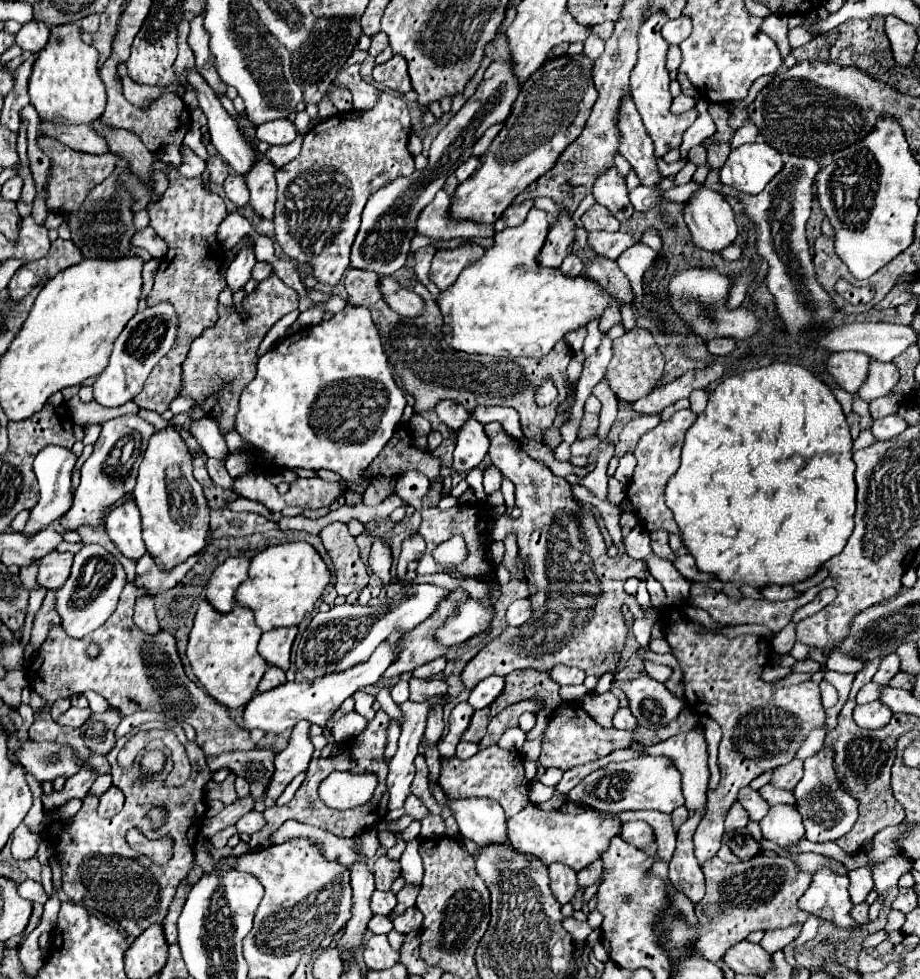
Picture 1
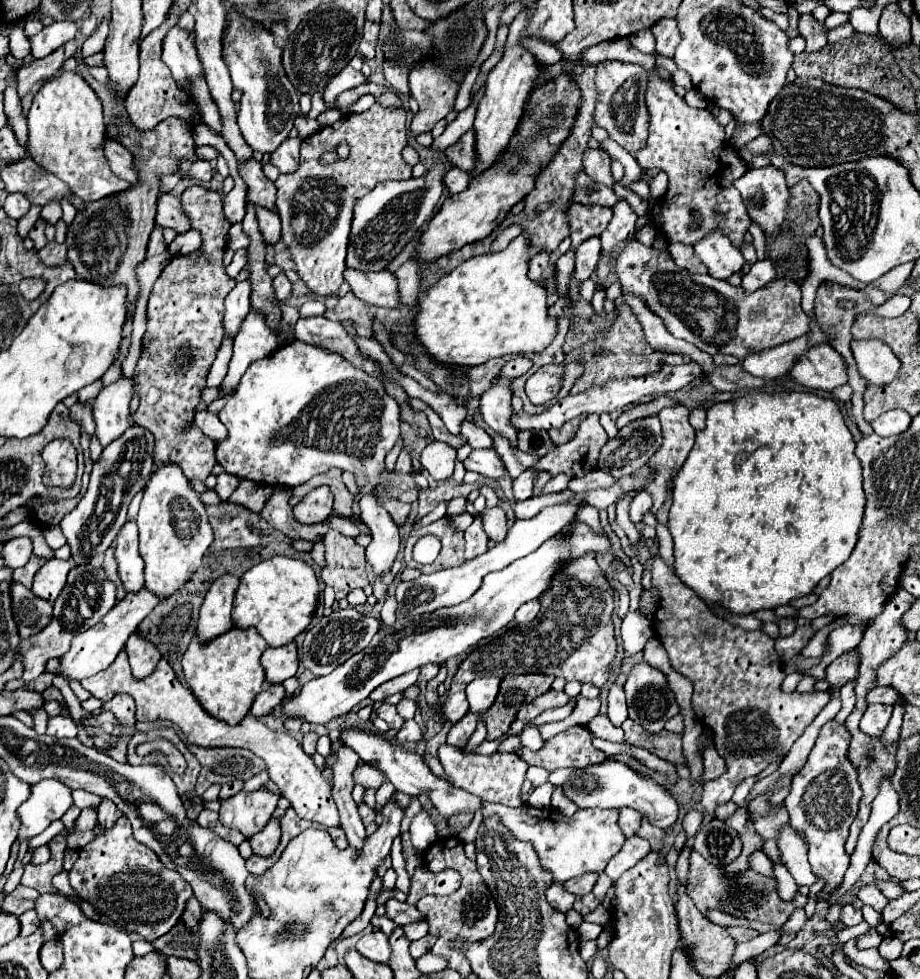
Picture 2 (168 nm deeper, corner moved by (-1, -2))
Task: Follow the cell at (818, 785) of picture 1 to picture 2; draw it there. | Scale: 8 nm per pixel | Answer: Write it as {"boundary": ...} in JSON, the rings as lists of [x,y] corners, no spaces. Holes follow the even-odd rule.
{"boundary":[[[835,720],[827,722],[817,736],[817,742],[809,754],[805,768],[793,778],[791,792],[785,800],[791,826],[807,834],[809,864],[813,868],[813,874],[819,880],[825,880],[823,892],[839,886],[843,882],[845,870],[849,868],[845,840],[849,836],[849,826],[857,816],[859,800],[863,796],[861,786],[857,782],[857,768],[847,758],[849,740],[851,734],[847,732],[845,724],[839,724]]]}

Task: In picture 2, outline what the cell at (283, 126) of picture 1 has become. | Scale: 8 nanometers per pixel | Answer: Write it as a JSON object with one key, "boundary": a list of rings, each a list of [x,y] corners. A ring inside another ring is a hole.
{"boundary":[[[287,138],[287,142],[283,142],[283,146],[275,150],[275,154],[271,154],[271,164],[277,166],[281,174],[291,174],[297,170],[299,144],[301,144],[301,138]]]}

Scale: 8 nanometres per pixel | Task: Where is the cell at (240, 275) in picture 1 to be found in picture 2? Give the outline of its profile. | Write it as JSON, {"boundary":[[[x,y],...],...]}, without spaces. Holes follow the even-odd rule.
{"boundary":[[[247,280],[239,282],[225,298],[225,314],[223,314],[223,328],[227,338],[235,338],[241,330],[241,322],[249,314],[249,292],[251,284]]]}

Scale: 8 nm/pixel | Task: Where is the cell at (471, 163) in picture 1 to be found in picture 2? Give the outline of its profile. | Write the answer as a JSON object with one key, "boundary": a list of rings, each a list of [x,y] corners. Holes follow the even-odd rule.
{"boundary":[[[451,168],[451,170],[445,174],[443,184],[445,184],[445,188],[449,190],[449,194],[459,194],[459,192],[463,192],[463,190],[469,186],[467,172],[461,172],[459,168]]]}

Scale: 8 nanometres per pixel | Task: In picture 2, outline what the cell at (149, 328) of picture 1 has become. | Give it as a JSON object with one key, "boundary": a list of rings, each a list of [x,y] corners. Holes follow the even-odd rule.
{"boundary":[[[121,378],[111,386],[105,386],[93,404],[95,418],[95,436],[99,444],[105,448],[113,440],[121,438],[125,430],[131,426],[129,420],[129,402],[131,402],[133,382],[129,378]]]}

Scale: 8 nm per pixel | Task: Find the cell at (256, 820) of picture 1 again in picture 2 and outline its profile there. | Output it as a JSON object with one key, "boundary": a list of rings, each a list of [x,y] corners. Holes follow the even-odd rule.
{"boundary":[[[275,818],[269,822],[269,826],[265,830],[261,830],[259,834],[255,834],[255,838],[251,838],[251,846],[253,846],[253,854],[257,856],[271,856],[275,852],[275,848],[279,846],[281,840],[281,828],[275,826]]]}

